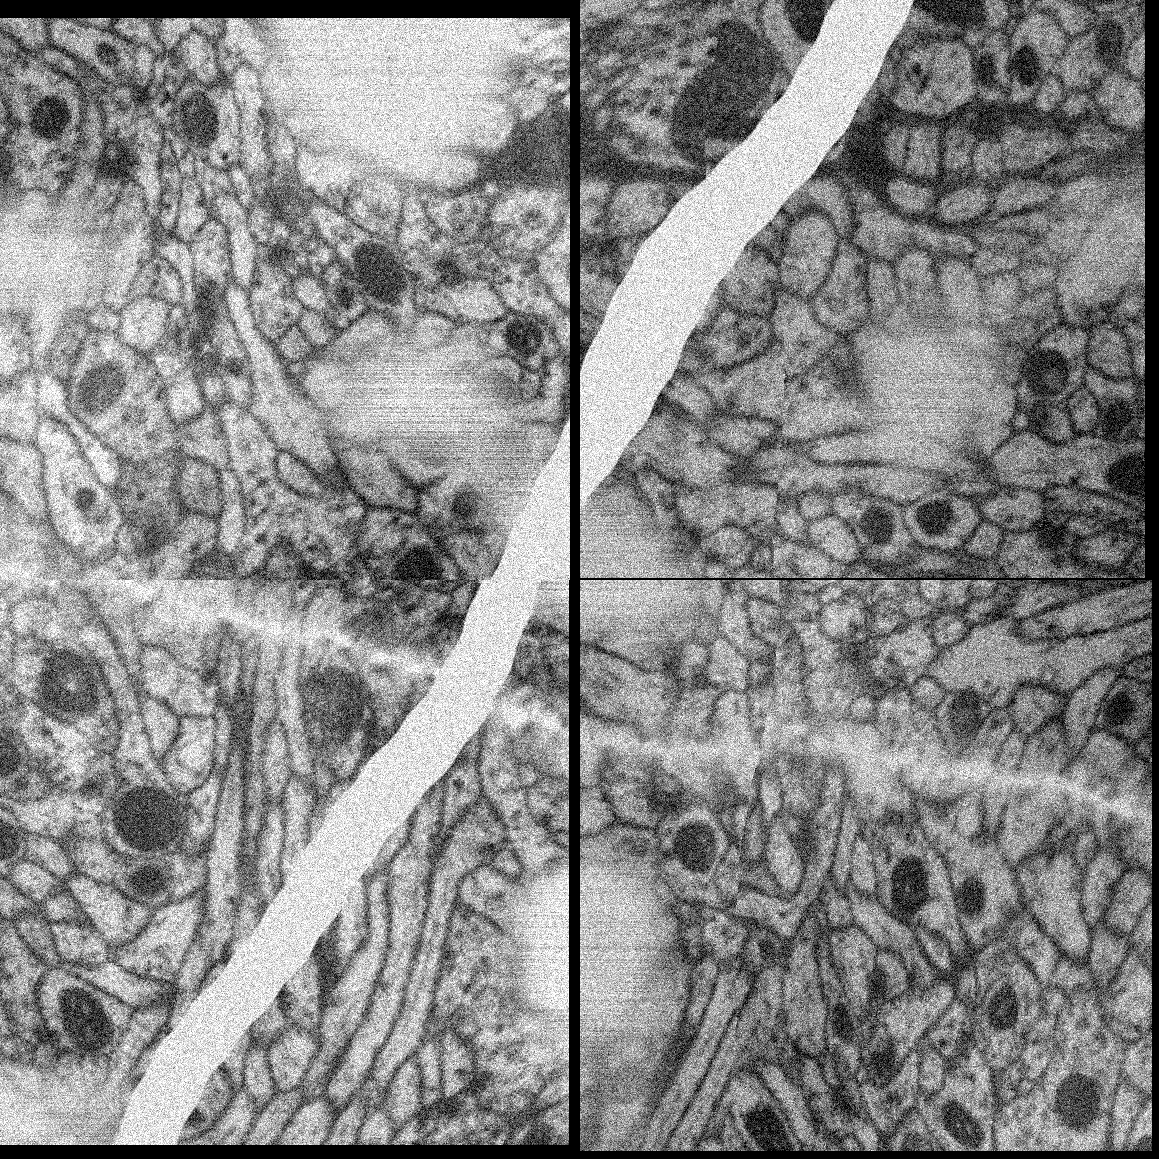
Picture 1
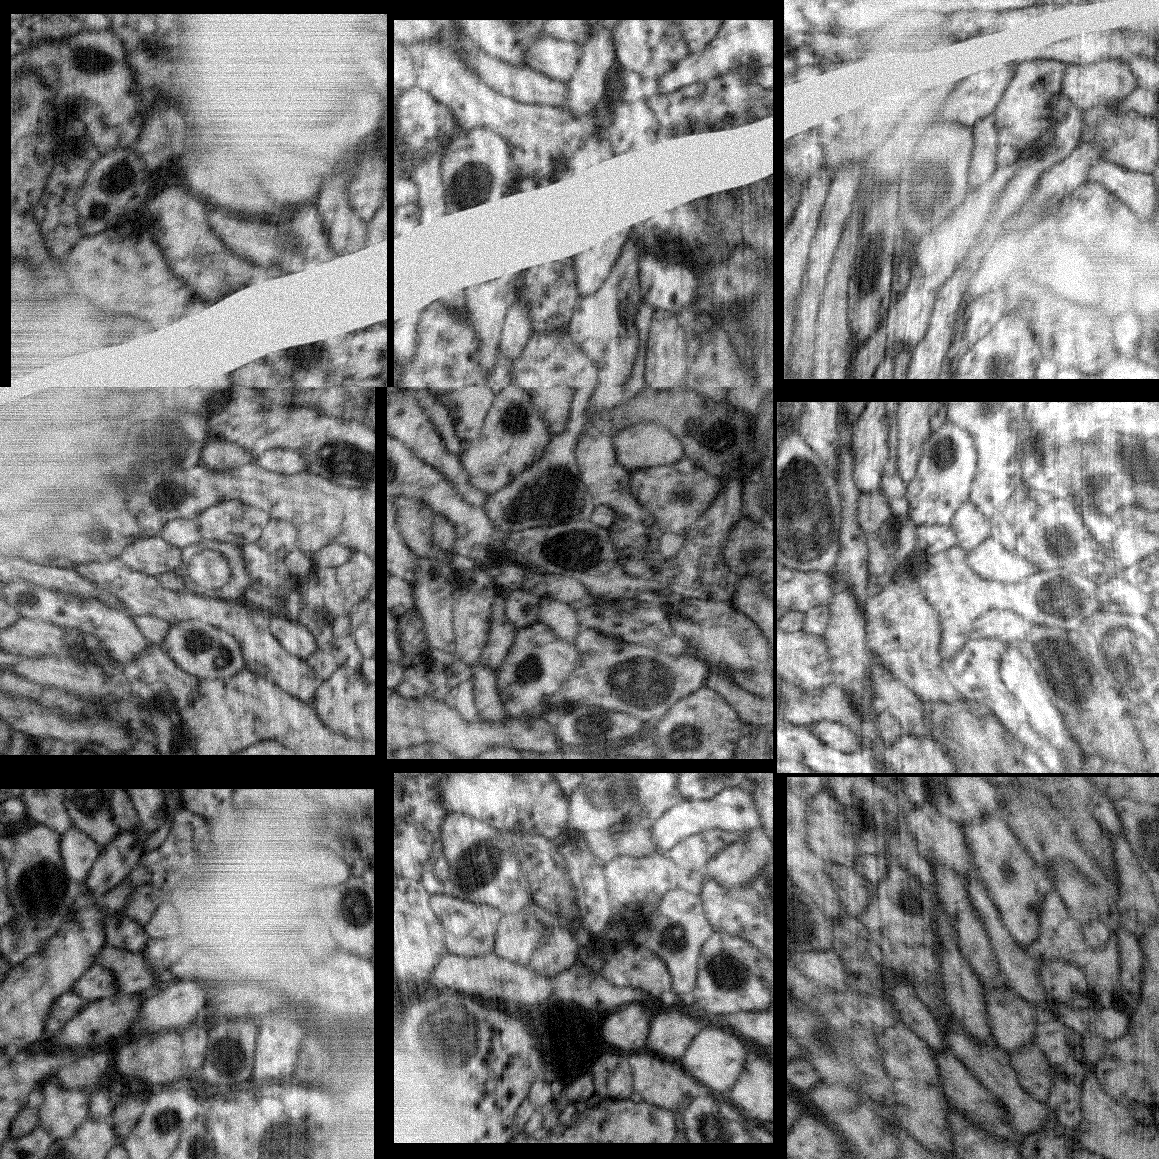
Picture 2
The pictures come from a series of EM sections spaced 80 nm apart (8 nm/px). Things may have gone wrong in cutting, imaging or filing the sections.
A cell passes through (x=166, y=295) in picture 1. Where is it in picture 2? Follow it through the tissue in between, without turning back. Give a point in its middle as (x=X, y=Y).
(x=1064, y=981)

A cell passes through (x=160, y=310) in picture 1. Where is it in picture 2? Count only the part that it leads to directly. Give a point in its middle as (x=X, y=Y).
(x=1059, y=934)

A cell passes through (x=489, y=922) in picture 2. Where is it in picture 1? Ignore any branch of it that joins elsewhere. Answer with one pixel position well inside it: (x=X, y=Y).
(x=751, y=283)

